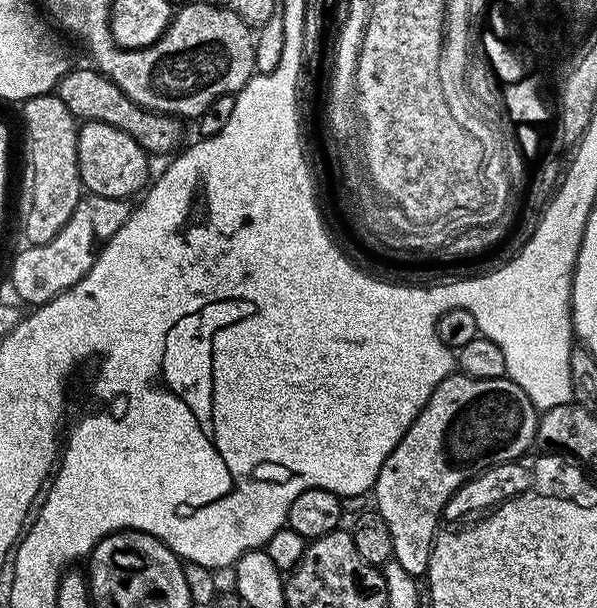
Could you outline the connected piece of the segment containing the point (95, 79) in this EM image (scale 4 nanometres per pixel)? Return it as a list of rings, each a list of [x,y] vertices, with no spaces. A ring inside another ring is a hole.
[[[95,68],[88,70],[69,69],[68,73],[60,79],[58,93],[62,104],[70,108],[70,112],[78,120],[84,122],[105,122],[130,136],[149,155],[171,155],[180,142],[181,119],[166,114],[157,114],[154,110],[147,110],[139,106],[118,84],[114,84],[105,74]],[[173,149],[173,150],[172,150]]]

